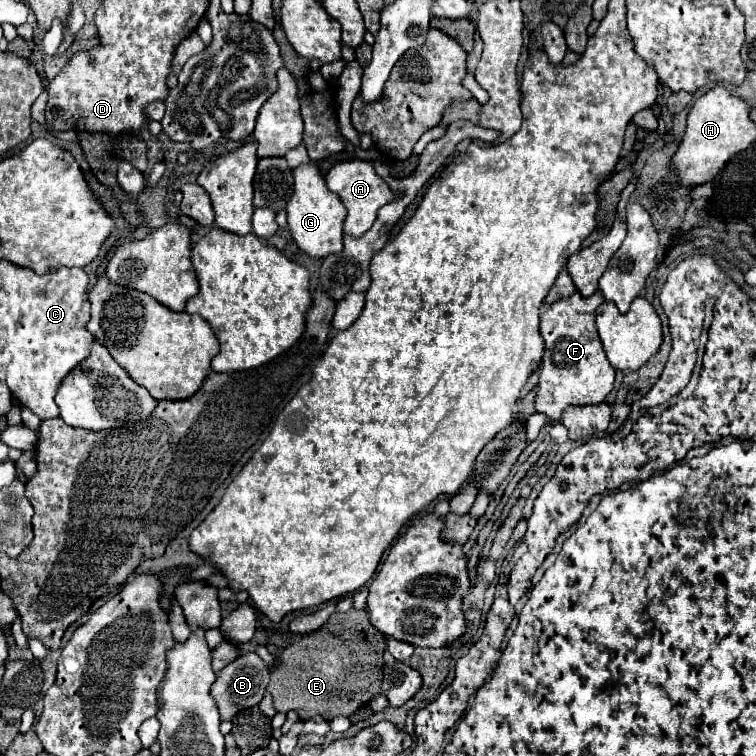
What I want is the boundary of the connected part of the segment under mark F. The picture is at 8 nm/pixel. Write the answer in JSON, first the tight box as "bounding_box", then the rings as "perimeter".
{"bounding_box":[534,291,614,423],"perimeter":[[[600,291],[584,299],[580,293],[564,297],[542,313],[540,331],[546,343],[546,353],[538,369],[538,387],[534,409],[546,415],[548,423],[556,423],[566,407],[596,405],[606,399],[614,385],[614,367],[608,363],[596,331],[596,309],[604,303]]]}

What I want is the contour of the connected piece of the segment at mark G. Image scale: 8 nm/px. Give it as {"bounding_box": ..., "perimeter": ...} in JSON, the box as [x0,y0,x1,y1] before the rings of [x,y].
{"bounding_box":[286,163,344,259],"perimeter":[[[314,163],[298,165],[294,171],[294,191],[286,205],[288,213],[288,229],[298,245],[306,255],[314,259],[324,259],[332,253],[340,253],[342,249],[342,227],[344,227],[344,205],[338,201],[336,193],[328,191],[324,185],[324,177]]]}

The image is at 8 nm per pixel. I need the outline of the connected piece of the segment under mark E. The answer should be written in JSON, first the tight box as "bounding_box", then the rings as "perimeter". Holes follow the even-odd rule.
{"bounding_box":[268,611,386,721],"perimeter":[[[334,611],[318,631],[302,635],[300,641],[284,649],[278,665],[272,669],[268,693],[274,697],[276,711],[296,711],[302,721],[314,717],[316,713],[328,721],[340,715],[350,717],[356,709],[380,693],[384,649],[386,637],[374,629],[366,611]],[[326,631],[334,637],[328,637]]]}

